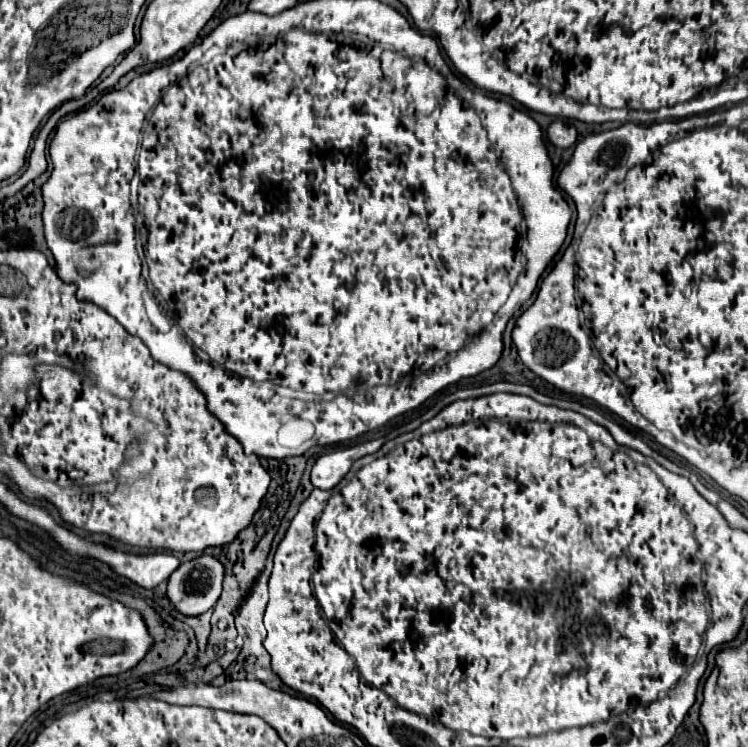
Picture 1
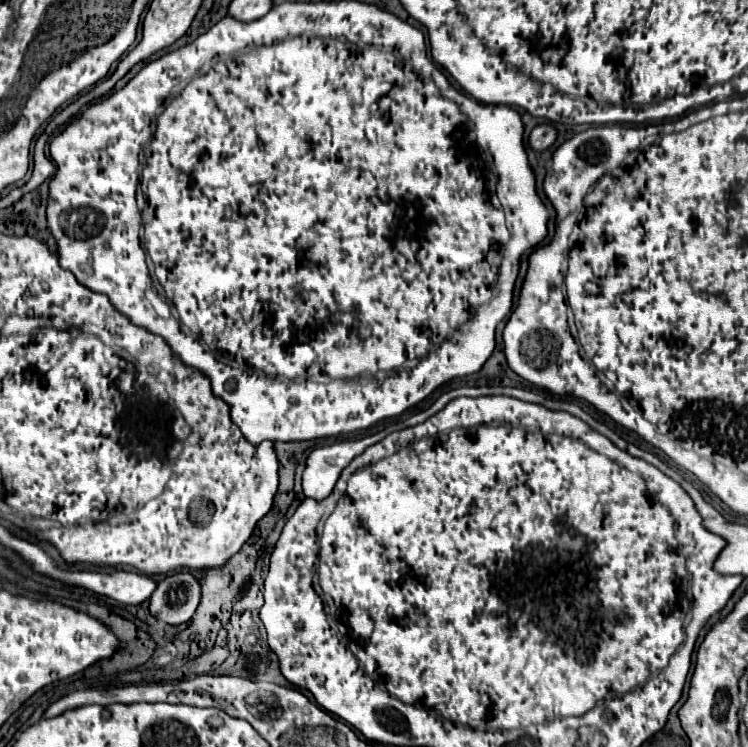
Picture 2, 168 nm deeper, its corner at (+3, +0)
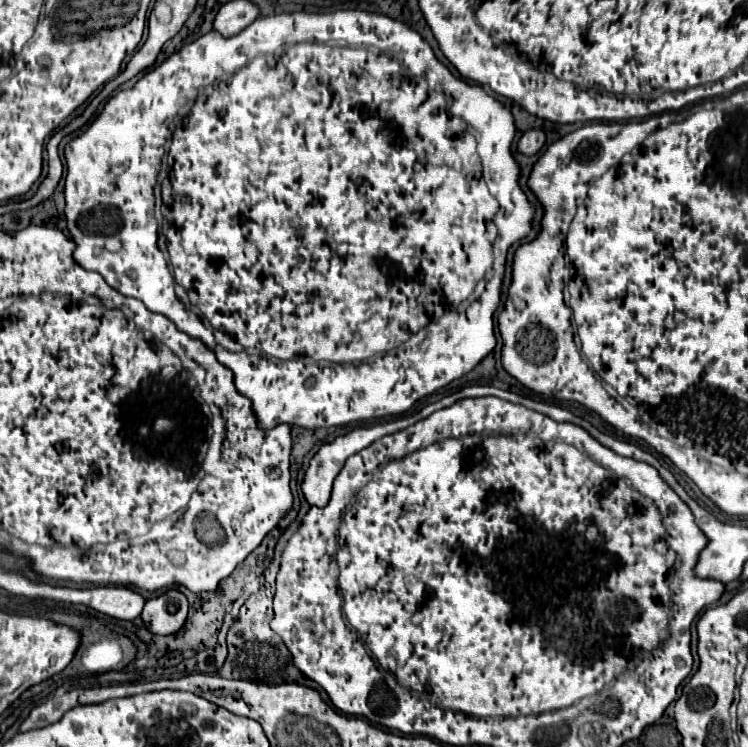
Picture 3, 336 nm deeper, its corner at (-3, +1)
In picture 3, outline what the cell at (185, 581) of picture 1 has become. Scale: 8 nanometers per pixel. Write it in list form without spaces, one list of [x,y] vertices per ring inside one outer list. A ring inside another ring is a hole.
[[[166,591],[156,599],[146,601],[142,609],[144,627],[154,635],[172,635],[176,633],[188,615],[188,601],[180,591]]]

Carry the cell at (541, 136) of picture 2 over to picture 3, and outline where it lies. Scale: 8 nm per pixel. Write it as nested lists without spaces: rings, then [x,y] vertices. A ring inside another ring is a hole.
[[[530,129],[530,131],[526,131],[520,139],[518,139],[518,153],[522,153],[522,155],[536,155],[540,149],[542,149],[542,145],[544,145],[544,141],[546,141],[546,135],[544,135],[544,131],[540,131],[540,129]]]

